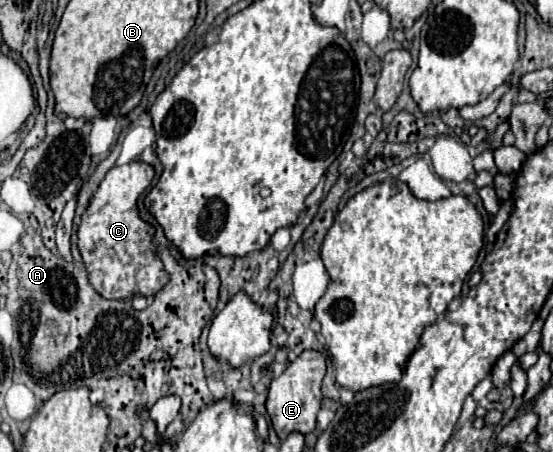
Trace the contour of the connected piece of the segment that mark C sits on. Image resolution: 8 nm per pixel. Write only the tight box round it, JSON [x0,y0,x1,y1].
[78,161,170,301]

